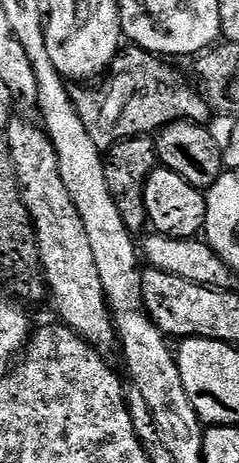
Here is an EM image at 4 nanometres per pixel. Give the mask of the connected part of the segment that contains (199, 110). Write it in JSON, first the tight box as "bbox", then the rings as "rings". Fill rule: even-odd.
{"bbox":[70,44,211,152],"rings":[[[126,44],[112,60],[102,80],[106,82],[99,81],[95,90],[89,90],[86,84],[78,84],[71,89],[70,99],[84,123],[84,132],[92,136],[92,144],[96,144],[98,150],[105,152],[123,138],[157,135],[158,131],[173,122],[206,124],[211,121],[210,105],[188,78],[186,83],[185,76],[174,70],[170,62],[173,61],[139,46]]]}

